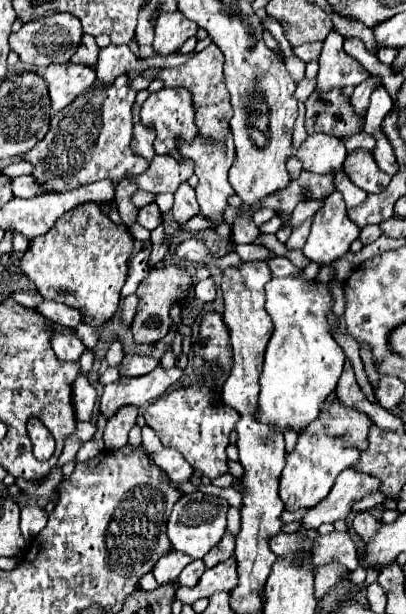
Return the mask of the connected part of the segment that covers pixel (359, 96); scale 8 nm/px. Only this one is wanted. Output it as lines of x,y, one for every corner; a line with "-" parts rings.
373,76
373,78
361,82
361,84
355,88
355,92
353,92
353,96
351,96
351,102
353,102
353,110
357,110
357,116
365,116
365,110
369,108
369,94
371,94
371,90
373,90
379,82
381,82
381,80
379,80
377,76

